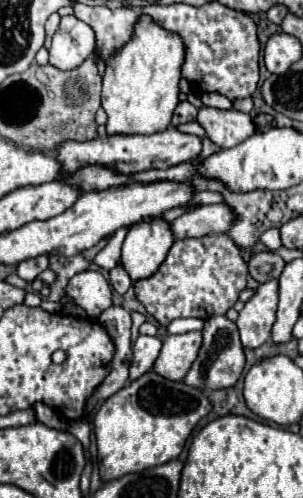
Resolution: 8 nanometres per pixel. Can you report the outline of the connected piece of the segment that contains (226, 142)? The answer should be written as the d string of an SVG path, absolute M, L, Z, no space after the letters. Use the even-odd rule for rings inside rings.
M202 107L198 111L196 123L202 125L210 141L214 141L222 149L230 149L256 133L252 115L234 109L222 111L214 107Z

